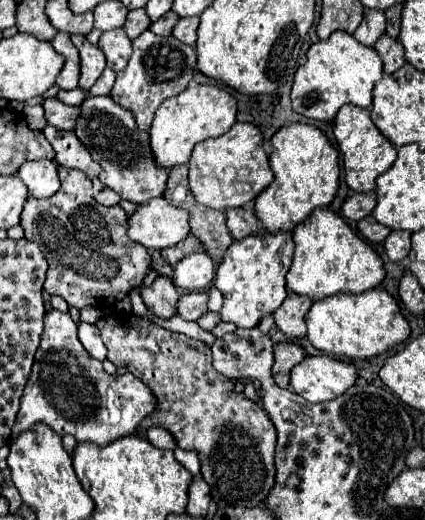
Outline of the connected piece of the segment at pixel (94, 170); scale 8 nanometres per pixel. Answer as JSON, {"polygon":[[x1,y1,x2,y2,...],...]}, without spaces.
{"polygon":[[52,125,44,127,44,135,50,141,50,145,56,151,56,161,64,167,80,169,90,179,96,179,102,173,102,167,90,157,88,149,82,145,78,137,74,137,72,131,60,131]]}

